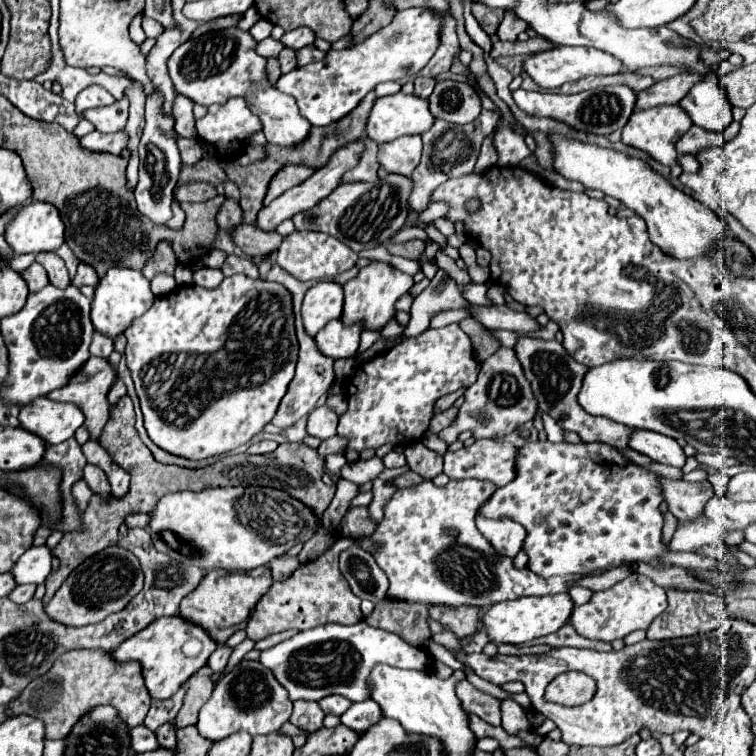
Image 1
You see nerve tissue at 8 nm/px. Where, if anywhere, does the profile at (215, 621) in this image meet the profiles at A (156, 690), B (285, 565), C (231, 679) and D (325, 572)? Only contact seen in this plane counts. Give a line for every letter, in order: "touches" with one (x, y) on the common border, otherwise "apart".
A: touches (200, 627)
B: touches (270, 573)
C: apart
D: touches (256, 604)

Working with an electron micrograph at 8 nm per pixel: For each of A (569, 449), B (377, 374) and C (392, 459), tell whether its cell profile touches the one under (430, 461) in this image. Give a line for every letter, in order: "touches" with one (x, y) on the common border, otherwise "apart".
A: apart
B: touches (410, 443)
C: touches (404, 455)

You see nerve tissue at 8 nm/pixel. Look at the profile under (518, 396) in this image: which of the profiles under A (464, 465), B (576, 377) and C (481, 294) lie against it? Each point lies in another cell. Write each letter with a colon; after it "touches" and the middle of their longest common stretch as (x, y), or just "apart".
A: touches (489, 437)
B: touches (526, 378)
C: apart

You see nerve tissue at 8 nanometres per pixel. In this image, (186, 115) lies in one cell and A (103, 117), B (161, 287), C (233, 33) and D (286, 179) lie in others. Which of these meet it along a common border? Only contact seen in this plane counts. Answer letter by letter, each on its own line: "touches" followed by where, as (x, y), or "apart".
A: apart
B: apart
C: touches (187, 97)
D: apart

